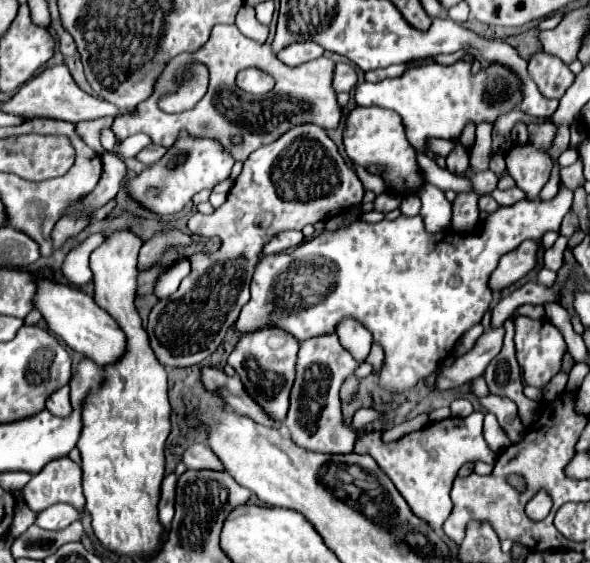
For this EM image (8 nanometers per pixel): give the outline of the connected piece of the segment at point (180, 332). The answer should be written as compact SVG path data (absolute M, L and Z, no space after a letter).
M311 123L297 125L275 143L261 147L249 155L243 163L243 171L237 177L237 185L233 183L227 201L215 209L211 215L195 213L189 219L189 231L201 237L219 237L221 249L209 255L193 255L191 257L191 273L181 283L179 291L161 299L149 315L147 335L151 341L151 349L157 359L165 367L189 367L207 359L225 339L229 327L237 321L241 307L249 301L249 283L261 257L261 247L275 235L287 229L303 229L305 225L313 225L317 221L327 221L345 209L359 205L363 199L363 185L355 171L351 171L343 157L337 151L337 145L329 139L329 135Z

